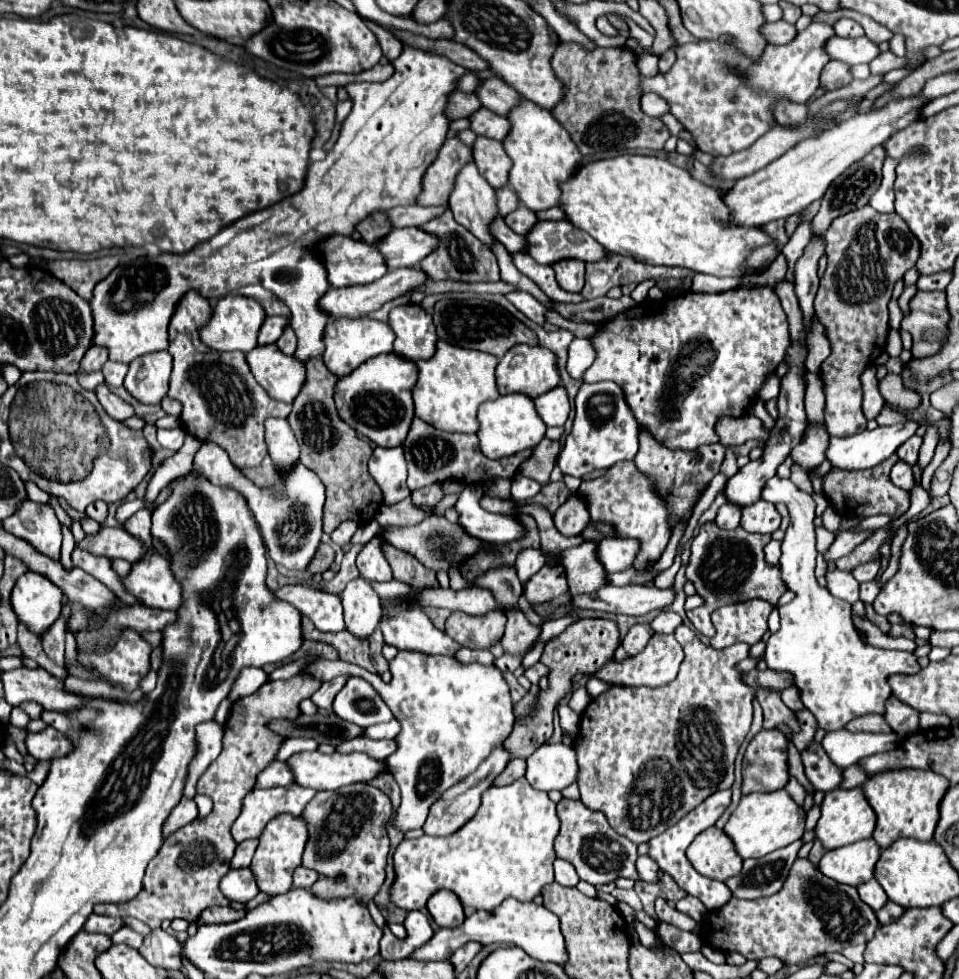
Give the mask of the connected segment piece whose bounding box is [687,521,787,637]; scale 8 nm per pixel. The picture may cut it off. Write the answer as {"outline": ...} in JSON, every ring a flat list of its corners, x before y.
{"outline":[[707,521,701,525,699,535,691,543,691,557,687,565,687,579,695,585,697,595,703,597,703,605,687,611,689,621,695,629,707,637,715,635,715,627,711,623,711,613,721,605,743,603,749,599,765,599,773,607,779,597,787,591,785,581,781,579,779,567,773,567,765,561,765,545,771,541,771,535,753,535,743,527,733,531,725,531,717,527,715,521]]}

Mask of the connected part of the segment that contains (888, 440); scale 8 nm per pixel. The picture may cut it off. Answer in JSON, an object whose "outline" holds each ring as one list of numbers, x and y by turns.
{"outline":[[911,419,905,423,897,423,897,425,877,427,873,431,863,431,853,437,831,437,831,443,827,449,827,459,837,469,869,469,869,467,883,463,887,457,891,457,899,449,899,445,903,445,909,437,915,435,917,429,919,429,919,423]]}

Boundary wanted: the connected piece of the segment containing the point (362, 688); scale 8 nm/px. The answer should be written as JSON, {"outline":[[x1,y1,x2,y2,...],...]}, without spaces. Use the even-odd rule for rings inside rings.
{"outline":[[349,677,345,687,335,695,333,711,359,727,369,727,377,723,391,721,393,715,389,707,381,701,377,691,361,677]]}

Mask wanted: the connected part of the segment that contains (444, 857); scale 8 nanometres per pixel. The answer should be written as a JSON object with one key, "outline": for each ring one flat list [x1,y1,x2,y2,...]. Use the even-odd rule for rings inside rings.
{"outline":[[525,777,505,787,491,787,489,791,485,791,477,815,473,815,473,819,469,819,469,823,465,823,453,835,423,835,419,839,405,839,399,843,393,855,395,881,389,887,389,901,407,911,423,909,427,899,441,889,453,891,463,907,473,909,493,909,507,897,513,897,517,901,533,901,533,897,541,893,543,885,553,881,553,839,557,831,559,817,555,813,555,803,547,797,545,791,533,789]]}

